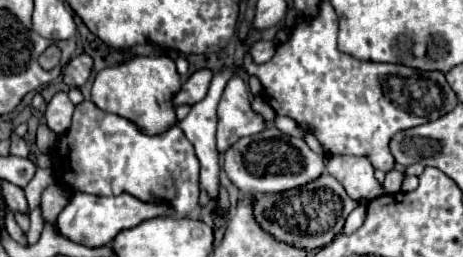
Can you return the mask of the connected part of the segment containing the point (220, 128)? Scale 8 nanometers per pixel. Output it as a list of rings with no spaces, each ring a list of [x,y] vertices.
[[[233,75],[223,91],[217,107],[217,151],[225,153],[241,137],[255,135],[265,129],[265,121],[251,111],[251,101],[247,93],[247,83]]]

